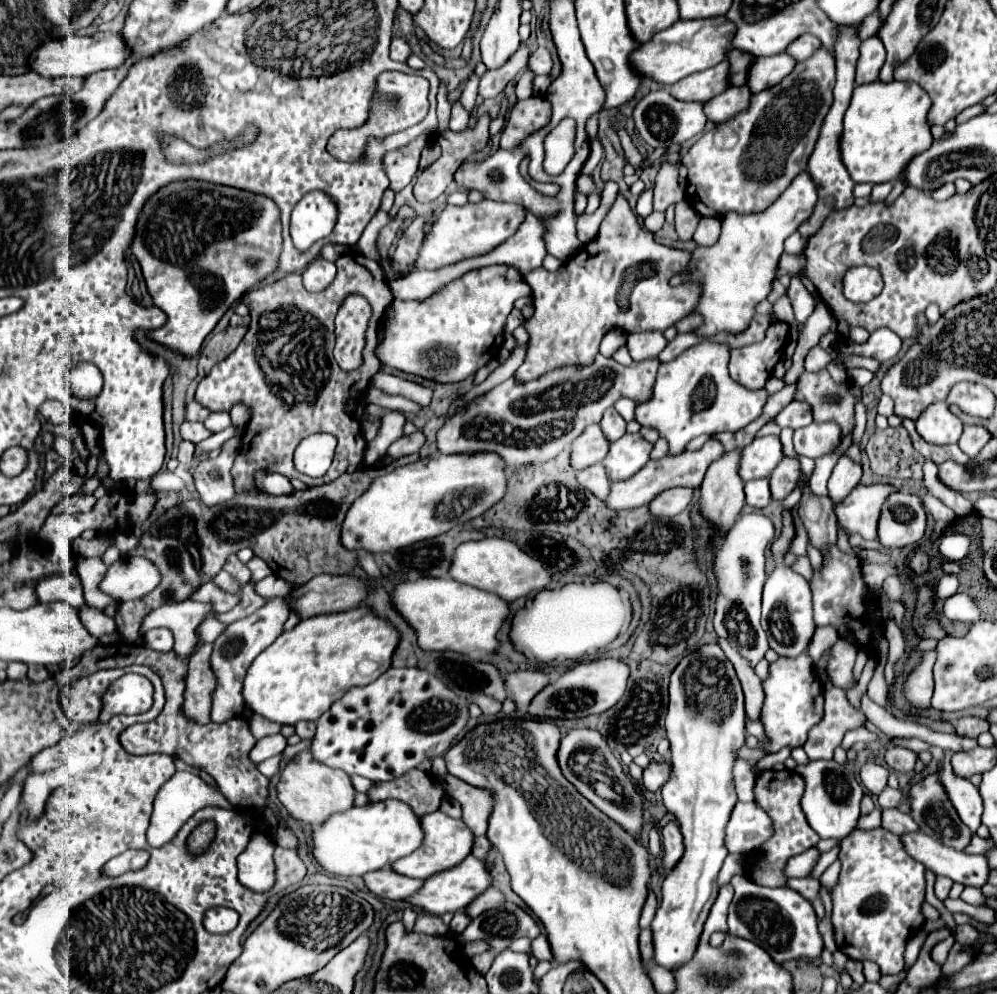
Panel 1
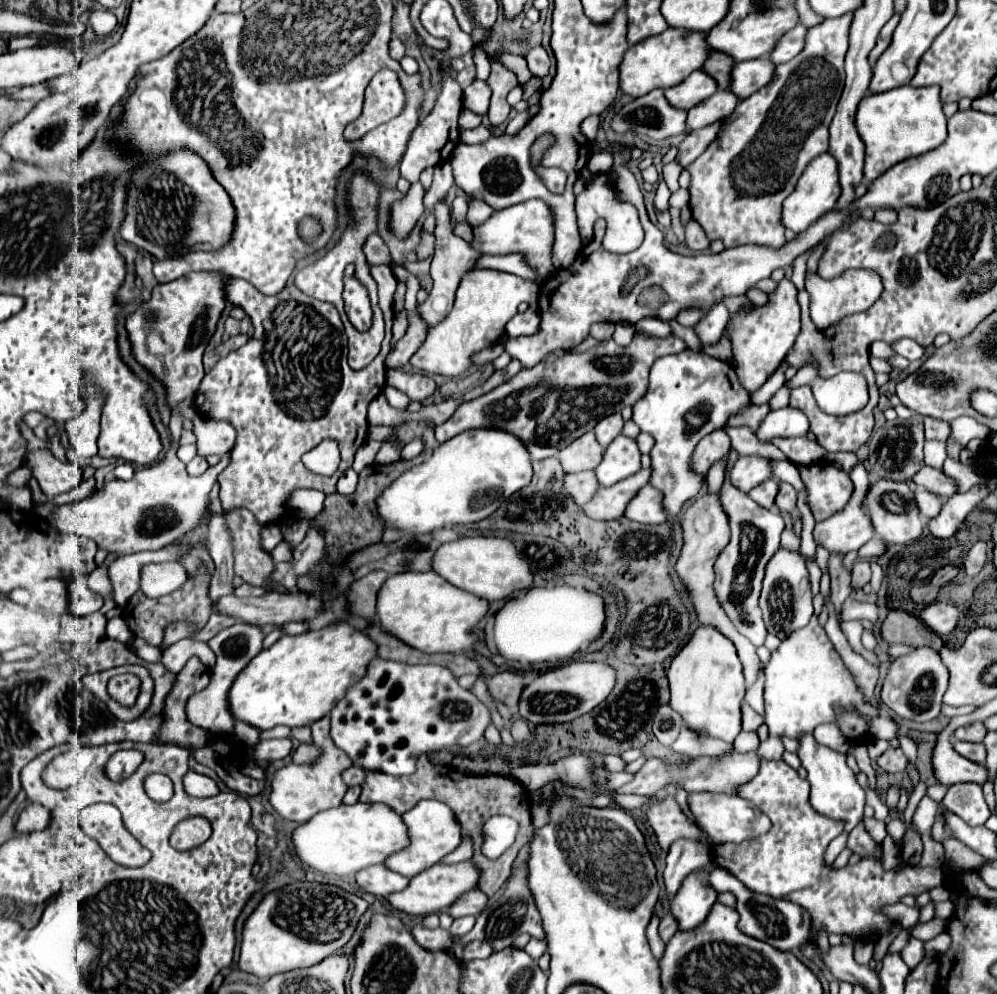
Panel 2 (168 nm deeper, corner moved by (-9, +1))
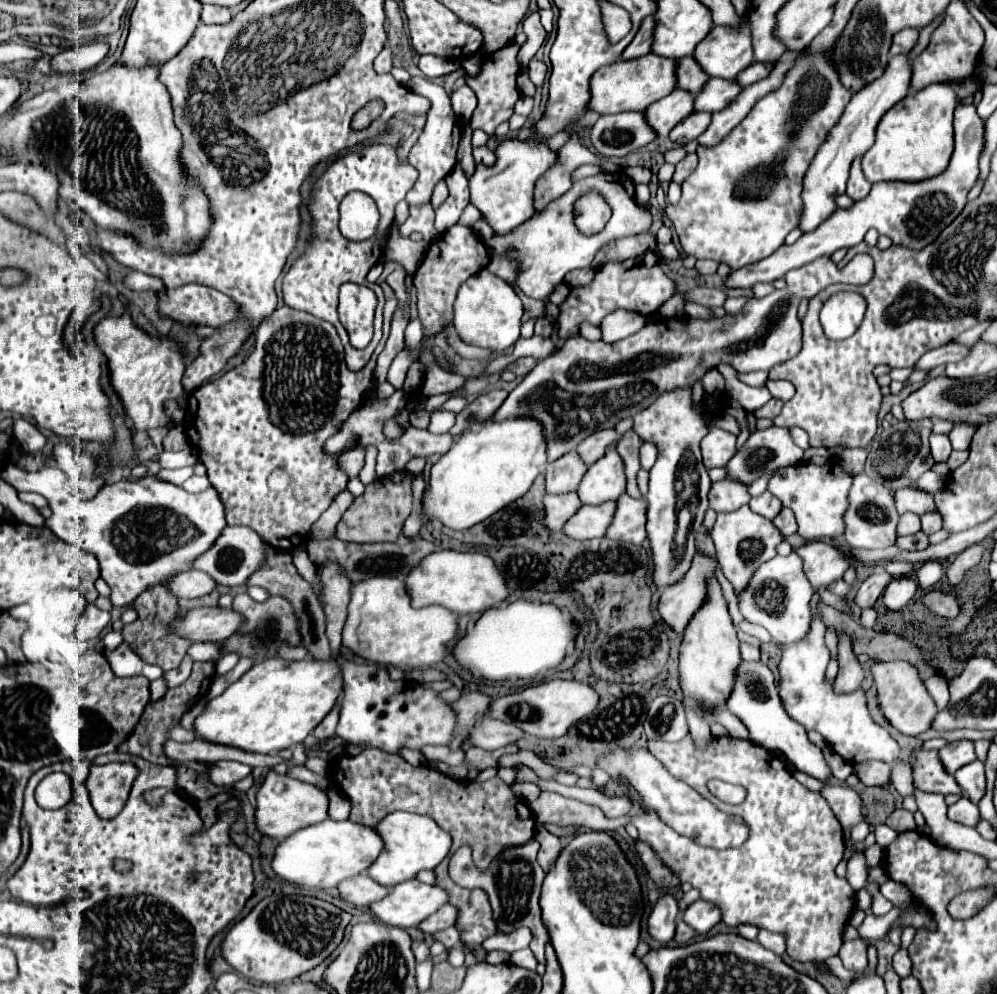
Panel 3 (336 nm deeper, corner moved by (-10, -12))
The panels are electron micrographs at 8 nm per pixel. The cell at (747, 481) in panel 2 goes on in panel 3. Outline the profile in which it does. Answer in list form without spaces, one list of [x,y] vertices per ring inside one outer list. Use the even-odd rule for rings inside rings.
[[[714,481],[712,489],[708,493],[710,499],[710,509],[716,513],[726,513],[726,511],[736,511],[738,507],[746,505],[750,501],[748,487],[738,483],[738,481]]]

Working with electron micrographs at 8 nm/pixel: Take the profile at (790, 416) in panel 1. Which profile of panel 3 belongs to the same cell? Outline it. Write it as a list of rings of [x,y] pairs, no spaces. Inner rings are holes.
[[[772,425],[772,427],[764,429],[764,431],[754,431],[754,433],[748,437],[748,441],[736,451],[736,455],[730,459],[730,463],[726,463],[726,477],[750,485],[750,483],[756,481],[762,473],[770,473],[770,471],[774,471],[774,469],[800,463],[802,457],[804,457],[804,449],[800,449],[800,447],[792,441],[788,429],[782,429],[782,427]]]

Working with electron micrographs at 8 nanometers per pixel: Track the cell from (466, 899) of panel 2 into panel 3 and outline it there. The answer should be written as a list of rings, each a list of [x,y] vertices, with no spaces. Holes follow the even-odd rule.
[[[446,905],[446,907],[440,907],[436,911],[436,915],[430,915],[430,919],[424,919],[418,929],[422,933],[436,933],[440,929],[446,929],[446,927],[452,927],[454,921],[456,921],[456,909],[452,905]]]

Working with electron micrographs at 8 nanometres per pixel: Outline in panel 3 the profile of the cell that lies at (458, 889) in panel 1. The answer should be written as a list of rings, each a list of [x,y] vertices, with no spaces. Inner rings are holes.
[[[418,879],[398,883],[380,901],[370,903],[374,917],[392,927],[416,927],[438,907],[448,903],[448,893],[436,885],[424,885]]]

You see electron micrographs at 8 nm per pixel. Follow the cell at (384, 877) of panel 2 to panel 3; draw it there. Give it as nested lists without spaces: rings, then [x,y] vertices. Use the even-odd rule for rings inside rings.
[[[360,873],[360,875],[354,875],[346,881],[342,881],[338,885],[338,891],[340,891],[342,901],[356,905],[356,907],[368,907],[370,903],[382,899],[388,893],[386,887],[372,881],[366,873]]]

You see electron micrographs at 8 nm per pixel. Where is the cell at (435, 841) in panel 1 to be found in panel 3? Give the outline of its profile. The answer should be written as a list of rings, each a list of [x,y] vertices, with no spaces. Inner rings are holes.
[[[394,811],[382,819],[374,827],[384,841],[384,851],[378,855],[378,859],[368,867],[368,875],[380,883],[382,887],[394,887],[402,881],[414,879],[418,871],[422,869],[434,869],[450,851],[450,835],[442,831],[434,819],[426,815],[416,815],[416,813],[406,813],[406,811]]]

